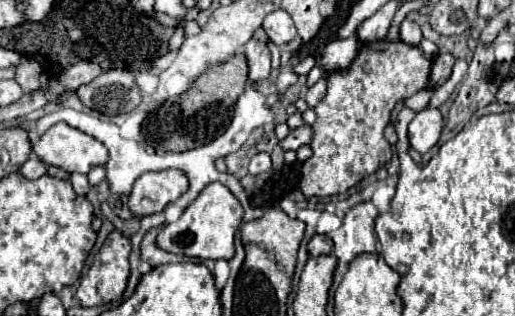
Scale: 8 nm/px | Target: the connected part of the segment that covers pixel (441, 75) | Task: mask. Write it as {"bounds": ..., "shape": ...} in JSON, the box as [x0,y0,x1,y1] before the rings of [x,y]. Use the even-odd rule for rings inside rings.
{"bounds":[431,54,455,88],"shape":[[[439,54],[437,56],[435,68],[431,68],[431,84],[433,84],[433,88],[439,88],[449,80],[454,63],[455,59],[451,54]]]}

